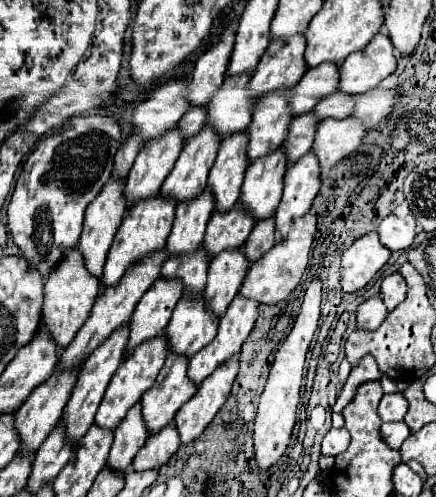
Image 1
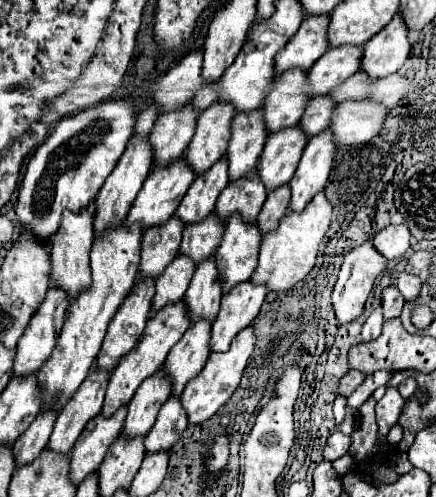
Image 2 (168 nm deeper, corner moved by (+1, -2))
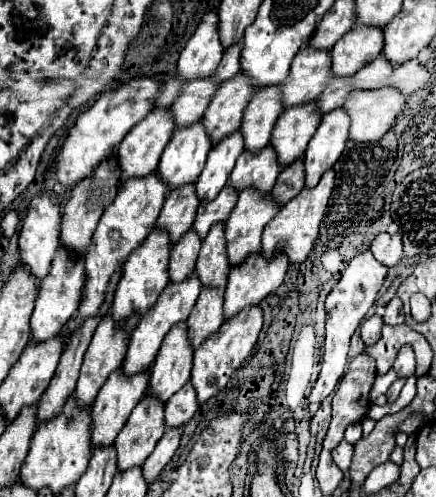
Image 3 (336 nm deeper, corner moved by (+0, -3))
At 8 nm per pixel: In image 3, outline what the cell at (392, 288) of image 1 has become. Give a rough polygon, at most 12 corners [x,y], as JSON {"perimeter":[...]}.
{"perimeter":[[394,297],[386,305],[384,323],[400,325],[404,323],[402,301]]}

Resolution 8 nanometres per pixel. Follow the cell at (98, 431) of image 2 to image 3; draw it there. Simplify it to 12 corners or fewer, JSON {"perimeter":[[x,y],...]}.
{"perimeter":[[114,371],[90,411],[92,447],[112,447],[146,393]]}

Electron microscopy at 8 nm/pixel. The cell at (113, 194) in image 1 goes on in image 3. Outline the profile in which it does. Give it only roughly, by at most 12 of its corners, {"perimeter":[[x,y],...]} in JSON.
{"perimeter":[[166,109],[150,111],[120,143],[120,183],[154,173],[170,141]]}

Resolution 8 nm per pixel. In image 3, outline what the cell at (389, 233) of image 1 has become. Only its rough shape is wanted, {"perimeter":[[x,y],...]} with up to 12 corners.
{"perimeter":[[380,233],[370,251],[386,267],[394,267],[402,255],[402,235]]}

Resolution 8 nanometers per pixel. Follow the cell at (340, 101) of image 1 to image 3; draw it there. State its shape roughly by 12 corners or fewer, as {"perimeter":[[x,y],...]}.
{"perimeter":[[378,55],[350,77],[352,89],[380,89],[394,67]]}

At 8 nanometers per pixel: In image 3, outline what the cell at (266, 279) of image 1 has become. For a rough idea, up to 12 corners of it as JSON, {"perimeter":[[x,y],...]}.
{"perimeter":[[334,171],[282,207],[262,255],[304,263],[320,235]]}

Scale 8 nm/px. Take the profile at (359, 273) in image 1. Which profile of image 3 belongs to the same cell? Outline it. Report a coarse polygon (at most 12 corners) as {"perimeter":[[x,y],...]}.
{"perimeter":[[356,255],[326,299],[326,345],[310,411],[334,391],[350,337],[388,269]]}

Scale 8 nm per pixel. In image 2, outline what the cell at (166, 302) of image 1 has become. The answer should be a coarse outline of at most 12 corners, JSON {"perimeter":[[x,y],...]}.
{"perimeter":[[179,254],[157,278],[153,310],[177,302],[195,268]]}

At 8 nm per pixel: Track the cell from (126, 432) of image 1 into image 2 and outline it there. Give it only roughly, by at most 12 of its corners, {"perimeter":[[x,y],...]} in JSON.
{"perimeter":[[161,370],[129,402],[125,438],[145,436],[169,396]]}

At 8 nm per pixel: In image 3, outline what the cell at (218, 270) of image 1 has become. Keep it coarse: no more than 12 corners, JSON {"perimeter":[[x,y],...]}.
{"perimeter":[[250,191],[226,221],[230,267],[260,251],[262,231],[280,207]]}

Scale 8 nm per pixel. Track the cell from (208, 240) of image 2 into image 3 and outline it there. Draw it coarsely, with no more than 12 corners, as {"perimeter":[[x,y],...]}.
{"perimeter":[[224,187],[214,201],[200,203],[192,229],[200,239],[226,223],[238,195]]}

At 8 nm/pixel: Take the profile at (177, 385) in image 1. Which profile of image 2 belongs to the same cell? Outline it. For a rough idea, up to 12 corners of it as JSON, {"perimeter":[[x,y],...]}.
{"perimeter":[[197,322],[169,352],[163,370],[181,396],[209,358],[211,322]]}

